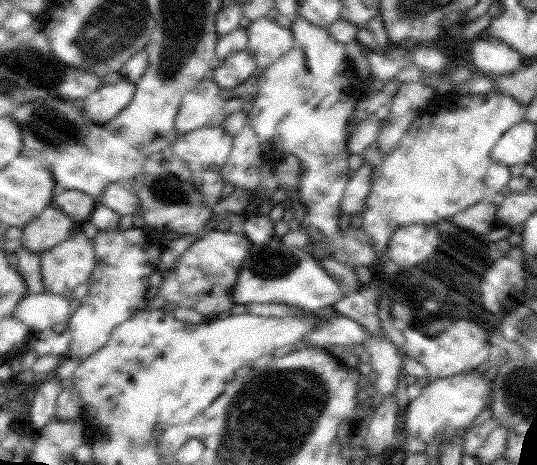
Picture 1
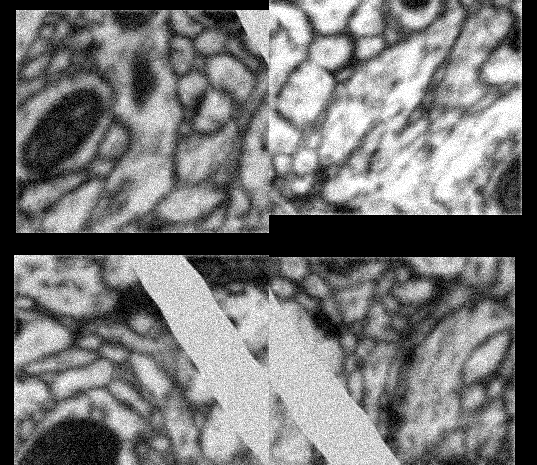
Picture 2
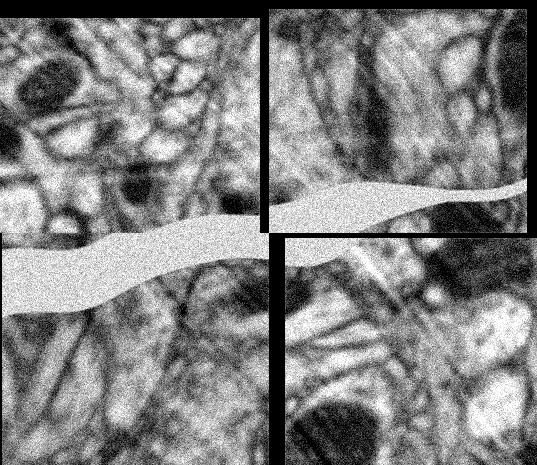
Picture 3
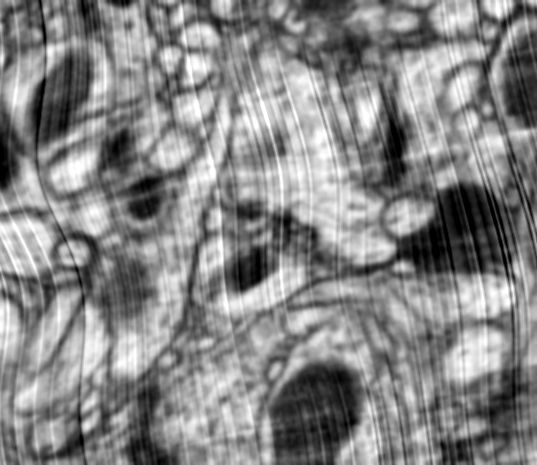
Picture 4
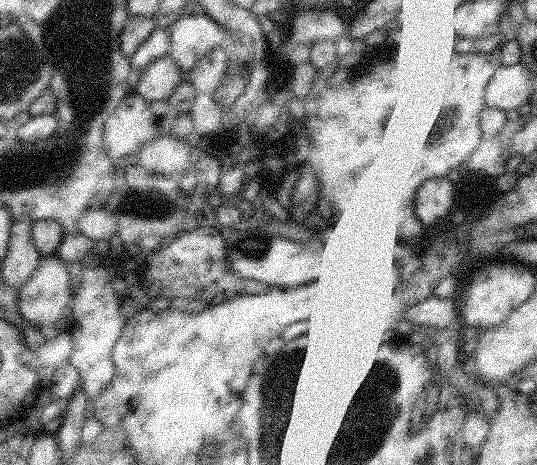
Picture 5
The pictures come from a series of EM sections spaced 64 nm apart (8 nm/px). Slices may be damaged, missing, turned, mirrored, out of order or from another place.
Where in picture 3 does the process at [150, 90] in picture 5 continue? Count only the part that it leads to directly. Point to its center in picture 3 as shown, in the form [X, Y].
[190, 74]

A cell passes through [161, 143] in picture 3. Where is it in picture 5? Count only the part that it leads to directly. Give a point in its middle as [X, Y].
[169, 157]

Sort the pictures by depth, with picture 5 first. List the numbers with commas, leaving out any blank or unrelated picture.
5, 1, 2, 3, 4

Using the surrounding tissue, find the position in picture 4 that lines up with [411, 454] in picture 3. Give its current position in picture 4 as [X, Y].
[397, 402]

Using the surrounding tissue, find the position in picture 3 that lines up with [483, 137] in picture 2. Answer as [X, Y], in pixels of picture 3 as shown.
[250, 384]

